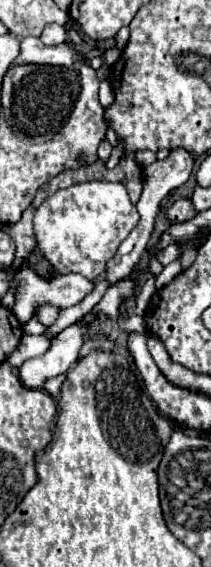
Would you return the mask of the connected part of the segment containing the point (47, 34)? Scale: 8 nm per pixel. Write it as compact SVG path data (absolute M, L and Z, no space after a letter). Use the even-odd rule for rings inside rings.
M47 25L41 33L41 41L47 45L47 47L55 47L55 45L61 45L65 41L65 29L61 25Z

